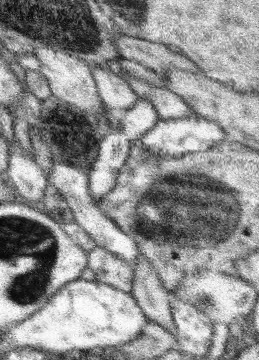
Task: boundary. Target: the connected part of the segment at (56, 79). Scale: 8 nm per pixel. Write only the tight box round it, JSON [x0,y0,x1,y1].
[35,47,109,117]

